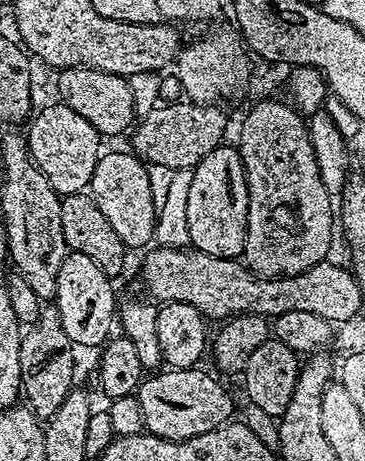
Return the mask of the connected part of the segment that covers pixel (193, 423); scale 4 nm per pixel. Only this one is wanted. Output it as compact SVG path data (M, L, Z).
M204 367L165 368L155 375L145 376L134 395L142 409L145 430L167 441L185 441L206 435L206 431L214 431L220 425L229 424L231 417L228 416L238 409L231 395Z

